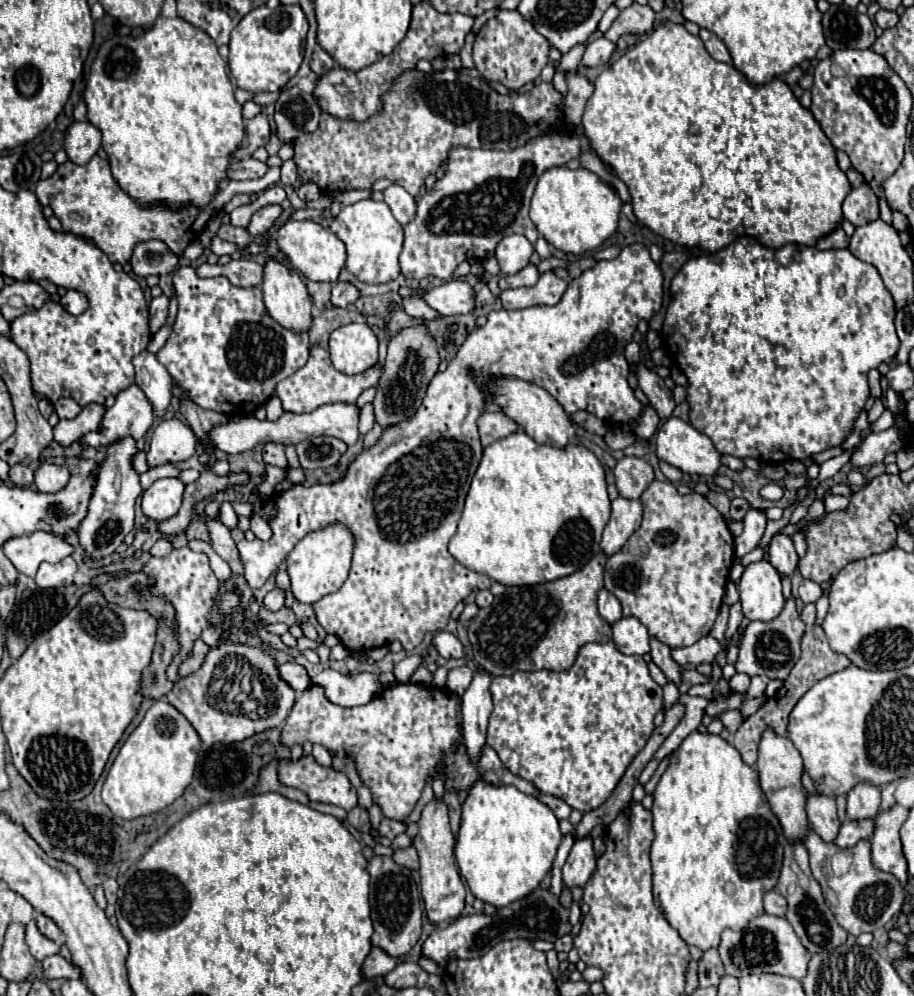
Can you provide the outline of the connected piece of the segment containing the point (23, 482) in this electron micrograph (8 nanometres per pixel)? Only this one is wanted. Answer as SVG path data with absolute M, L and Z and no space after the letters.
M16 464L10 468L10 478L16 486L30 486L34 482L34 470L22 464Z

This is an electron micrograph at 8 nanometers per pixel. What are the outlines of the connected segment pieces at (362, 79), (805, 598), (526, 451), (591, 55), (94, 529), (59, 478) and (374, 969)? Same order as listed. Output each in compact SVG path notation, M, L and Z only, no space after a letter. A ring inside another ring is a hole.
M420 2L412 8L412 22L410 28L404 36L404 40L392 50L392 54L380 58L378 62L358 70L358 72L350 72L350 70L332 70L328 74L324 74L320 78L320 86L328 86L328 102L326 102L326 94L322 94L322 104L328 104L328 112L332 116L338 118L348 118L348 120L366 120L372 114L376 114L382 106L380 106L380 94L384 94L390 86L392 80L402 74L404 70L416 68L416 62L420 58L426 60L434 60L438 56L452 56L458 54L464 46L464 38L466 34L472 30L474 26L474 18L466 16L466 14L440 14L434 10L434 6L430 2ZM334 84L348 84L348 88L352 90L350 96L342 96Z
M804 580L802 584L800 584L800 598L802 598L802 602L804 604L808 604L808 602L816 602L820 596L822 596L822 588L820 588L820 584L816 584L816 582L812 582L812 580Z
M514 432L502 440L496 440L494 444L484 448L484 456L480 460L480 466L472 478L468 496L466 496L466 504L464 504L464 512L458 524L456 534L452 536L448 550L450 554L466 568L486 574L492 580L504 584L504 586L534 586L540 582L548 582L548 580L556 580L562 576L570 576L576 570L580 570L584 564L590 562L592 556L596 556L600 552L600 538L602 538L602 530L606 526L610 518L610 500L608 500L608 492L606 492L606 480L604 480L604 468L600 464L600 460L586 448L580 446L568 446L568 448L554 448L548 444L538 444L534 442L526 432Z
M596 38L586 46L586 54L582 58L582 64L586 68L596 68L596 66L604 66L610 62L610 58L616 52L616 44L610 42L608 38Z
M124 438L124 442L108 446L108 458L100 464L88 514L80 524L80 544L86 558L104 558L112 554L124 542L124 536L134 528L134 502L142 494L138 474L132 468L132 456L136 452L136 442L132 442L132 438Z
M42 464L36 470L36 486L40 492L60 492L70 480L68 466Z
M372 948L368 958L362 964L362 978L374 980L378 976L386 976L394 968L396 968L396 960L392 956L384 954L384 950L380 950L380 948Z

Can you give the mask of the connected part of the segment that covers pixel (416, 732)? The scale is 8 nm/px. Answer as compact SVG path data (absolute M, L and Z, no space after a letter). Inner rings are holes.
M414 682L392 684L364 706L342 708L324 696L322 686L312 684L300 694L292 712L288 714L280 732L280 742L288 748L294 744L312 742L324 746L332 756L350 756L356 762L356 770L364 786L372 792L372 800L382 808L382 814L400 822L414 810L426 780L436 774L440 764L444 764L440 774L444 776L446 792L464 794L478 780L484 780L492 786L514 784L524 794L544 802L558 820L570 816L572 808L564 800L542 794L532 782L512 774L488 744L474 762L462 742L462 730L456 730L460 724L460 698L448 688Z

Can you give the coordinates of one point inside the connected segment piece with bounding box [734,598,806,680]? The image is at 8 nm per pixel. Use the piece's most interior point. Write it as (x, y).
(770, 649)

